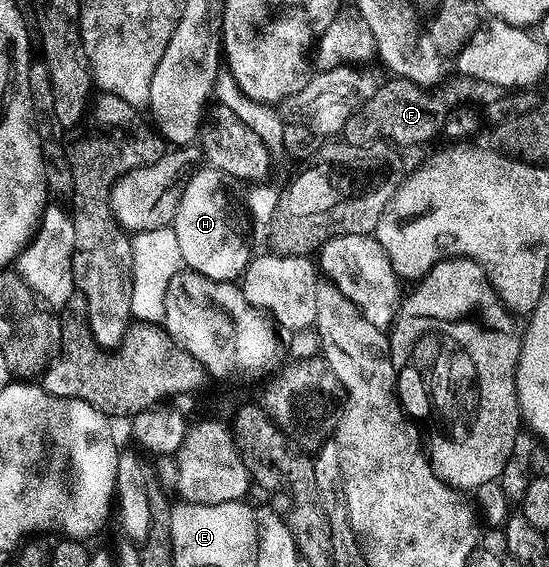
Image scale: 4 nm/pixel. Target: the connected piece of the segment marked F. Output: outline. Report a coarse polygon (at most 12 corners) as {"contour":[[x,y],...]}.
{"contour":[[461,75],[434,93],[404,77],[375,88],[341,131],[353,145],[422,145],[452,107],[499,85]]}

